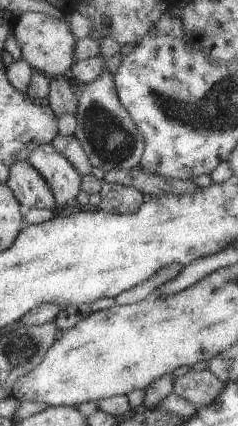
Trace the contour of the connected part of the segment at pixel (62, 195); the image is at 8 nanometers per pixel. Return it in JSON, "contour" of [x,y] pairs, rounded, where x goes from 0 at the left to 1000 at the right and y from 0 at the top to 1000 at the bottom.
{"contour":[[[214,336],[155,343],[113,378],[197,427],[231,488],[315,469],[340,446],[345,415],[265,366],[223,352]]]}

